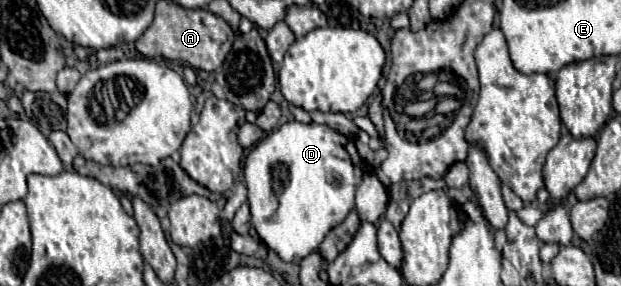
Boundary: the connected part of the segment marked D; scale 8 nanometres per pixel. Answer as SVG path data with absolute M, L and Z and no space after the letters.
M291 121L291 123L285 123L281 125L277 131L273 131L271 135L267 135L261 143L257 143L247 159L245 159L245 183L247 183L247 189L249 189L249 207L251 207L251 225L255 227L255 231L259 233L259 237L263 239L263 243L275 251L283 261L287 263L301 263L303 257L307 257L309 253L313 253L315 249L319 249L323 237L335 227L341 223L341 219L345 219L345 215L355 207L355 189L363 177L363 165L357 161L361 159L357 149L355 149L355 143L353 139L337 133L335 129L327 127L327 125L317 125L317 123L311 123L311 125L303 125L303 123L297 123L297 121Z

